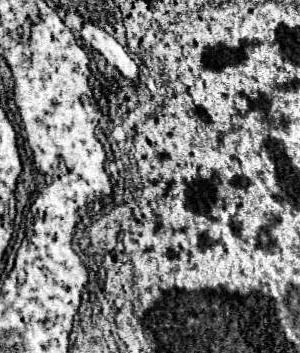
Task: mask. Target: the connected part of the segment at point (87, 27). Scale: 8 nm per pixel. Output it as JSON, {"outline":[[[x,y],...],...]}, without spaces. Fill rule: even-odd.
{"outline":[[[85,23],[81,29],[81,37],[85,45],[89,45],[93,51],[99,51],[109,65],[113,65],[127,81],[133,85],[139,85],[139,67],[137,63],[129,57],[125,47],[121,47],[105,29],[93,23]]]}

